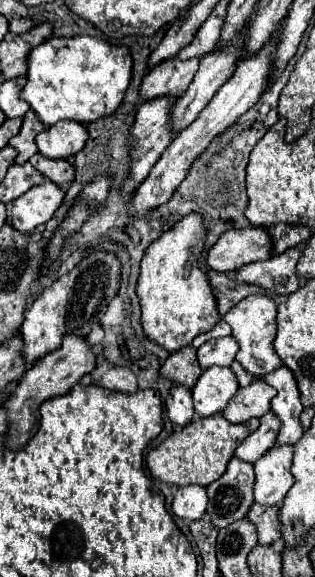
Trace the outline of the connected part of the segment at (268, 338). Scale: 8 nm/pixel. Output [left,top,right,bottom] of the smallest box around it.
[224,296,282,378]

